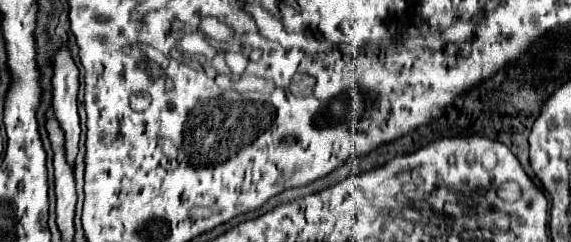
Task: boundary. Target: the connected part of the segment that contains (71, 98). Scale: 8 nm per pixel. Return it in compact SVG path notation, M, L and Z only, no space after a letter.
M61 48L55 56L55 76L53 76L53 110L55 118L65 134L65 158L75 166L77 144L79 144L79 116L77 116L77 88L79 70L67 48Z

